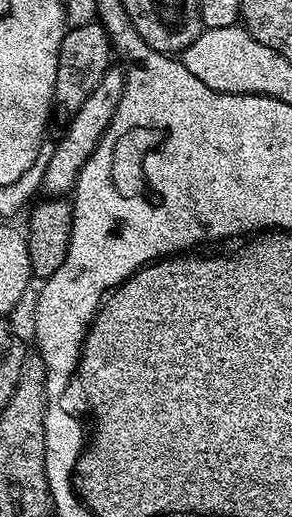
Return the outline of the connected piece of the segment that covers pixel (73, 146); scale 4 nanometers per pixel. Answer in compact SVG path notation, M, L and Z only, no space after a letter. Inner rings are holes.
M113 65L97 83L97 87L93 89L89 97L85 99L84 104L77 111L72 112L71 121L63 137L58 141L47 164L43 167L43 187L47 190L44 192L48 196L67 197L74 192L75 183L79 180L79 174L85 161L89 159L93 149L100 143L101 137L112 121L113 114L116 113L121 93L124 92L125 79L124 70Z

